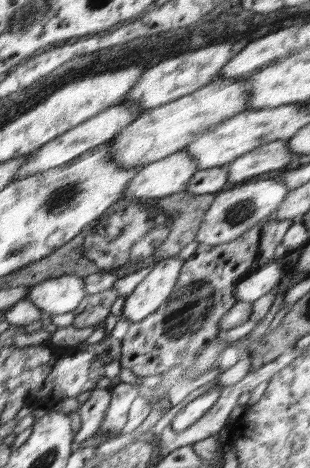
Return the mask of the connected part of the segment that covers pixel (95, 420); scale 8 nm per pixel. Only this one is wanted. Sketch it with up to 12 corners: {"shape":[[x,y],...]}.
{"shape":[[94,389],[78,408],[78,446],[99,430],[111,401],[110,389]]}

